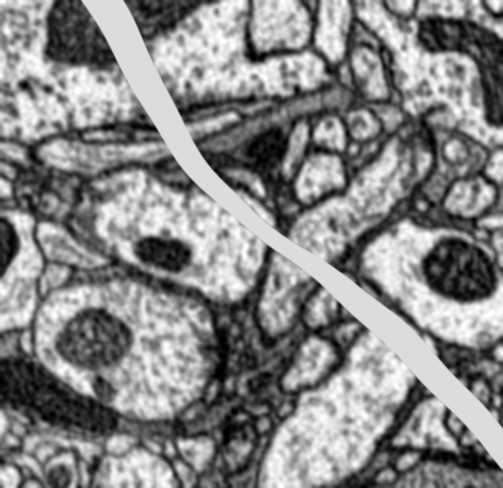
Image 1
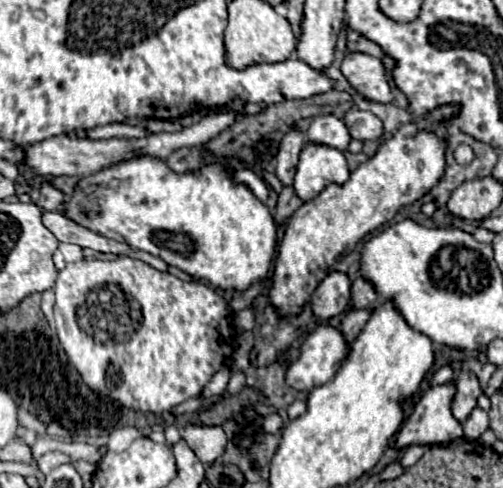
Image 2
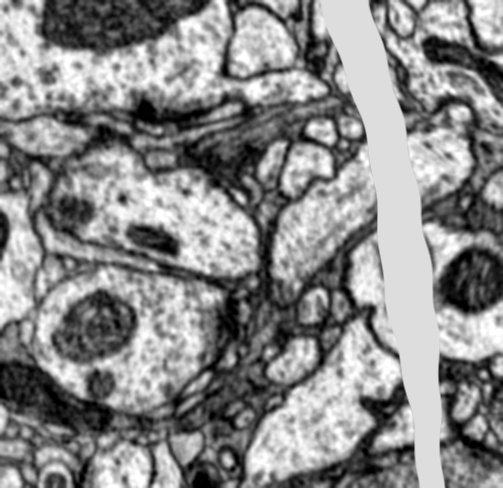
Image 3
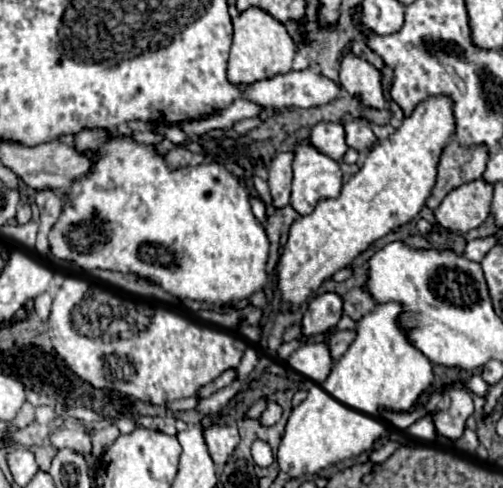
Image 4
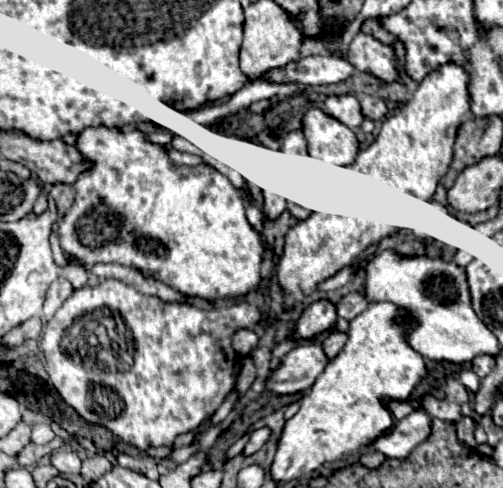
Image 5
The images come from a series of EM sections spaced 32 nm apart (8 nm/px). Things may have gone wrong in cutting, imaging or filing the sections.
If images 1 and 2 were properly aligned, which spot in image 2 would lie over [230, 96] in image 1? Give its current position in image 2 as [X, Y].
[217, 100]

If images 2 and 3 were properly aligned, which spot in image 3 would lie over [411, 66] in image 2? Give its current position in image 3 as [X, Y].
[414, 76]

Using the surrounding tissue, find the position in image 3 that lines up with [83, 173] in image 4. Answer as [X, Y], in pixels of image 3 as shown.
[71, 148]

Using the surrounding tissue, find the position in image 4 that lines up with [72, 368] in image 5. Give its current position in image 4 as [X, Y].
[82, 342]

